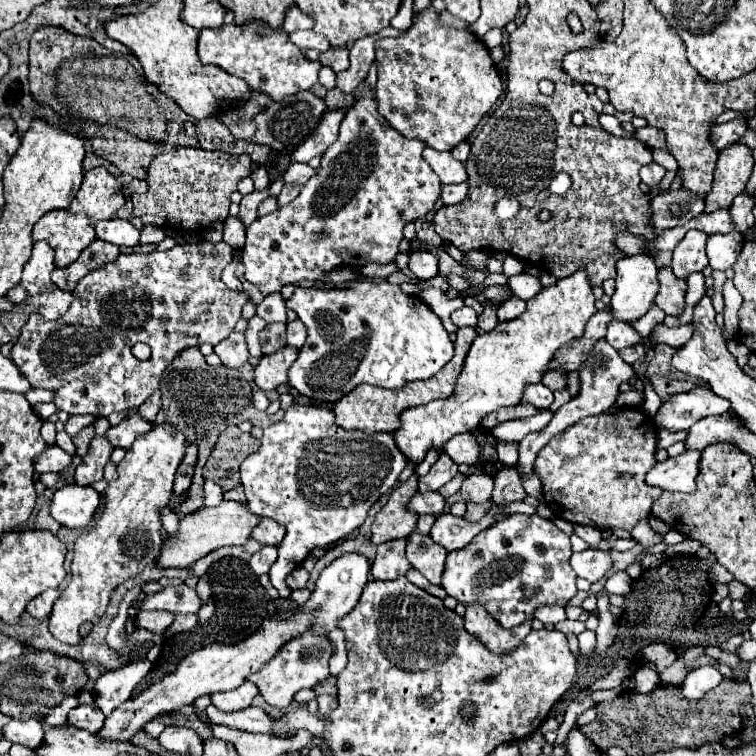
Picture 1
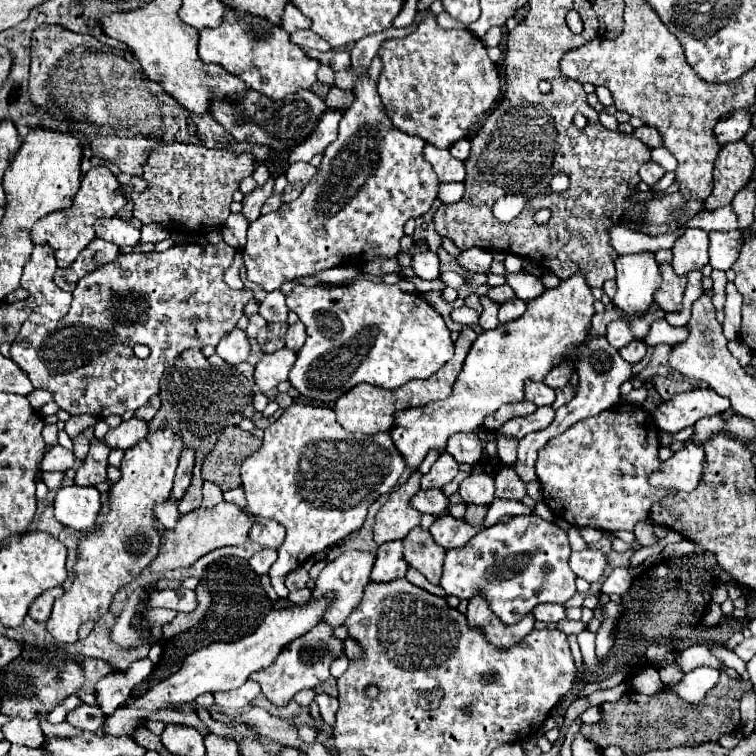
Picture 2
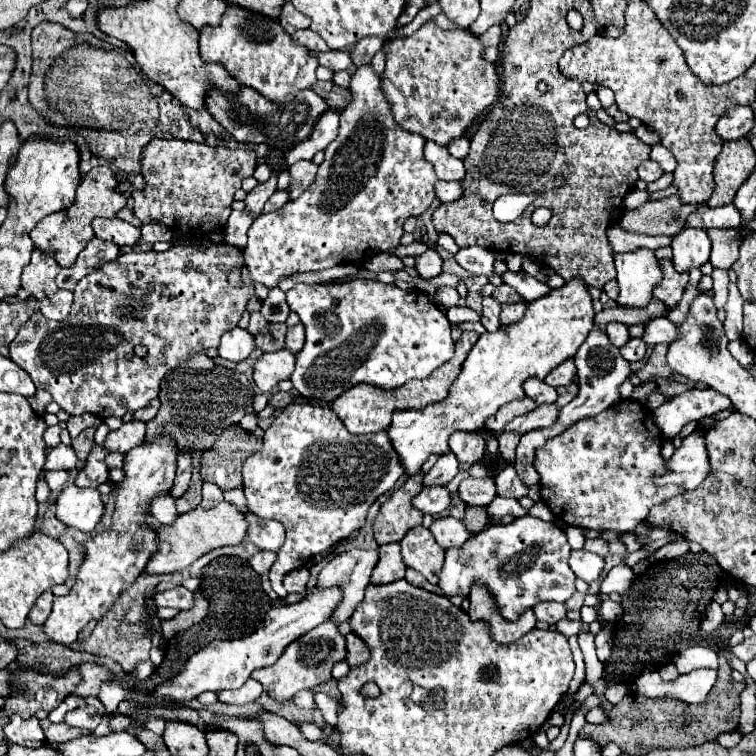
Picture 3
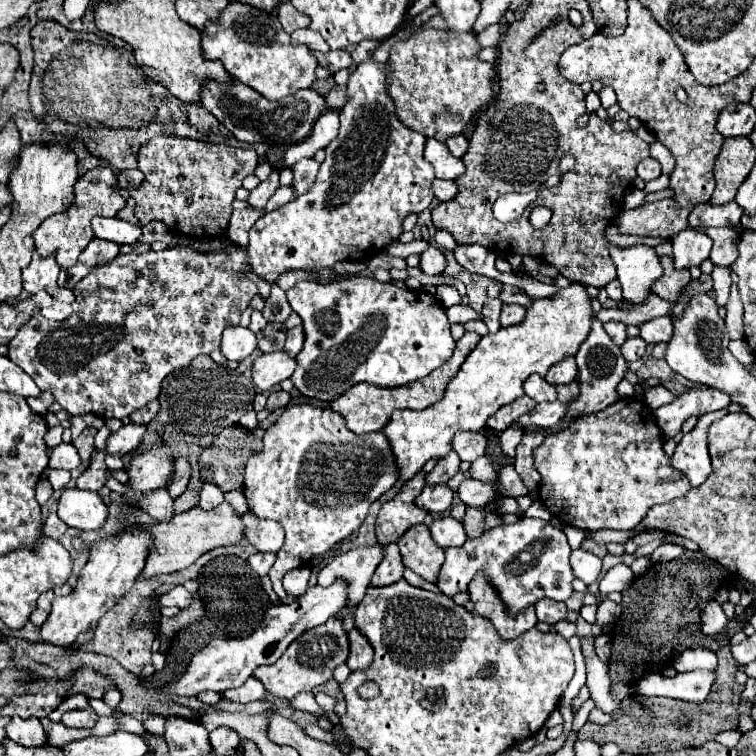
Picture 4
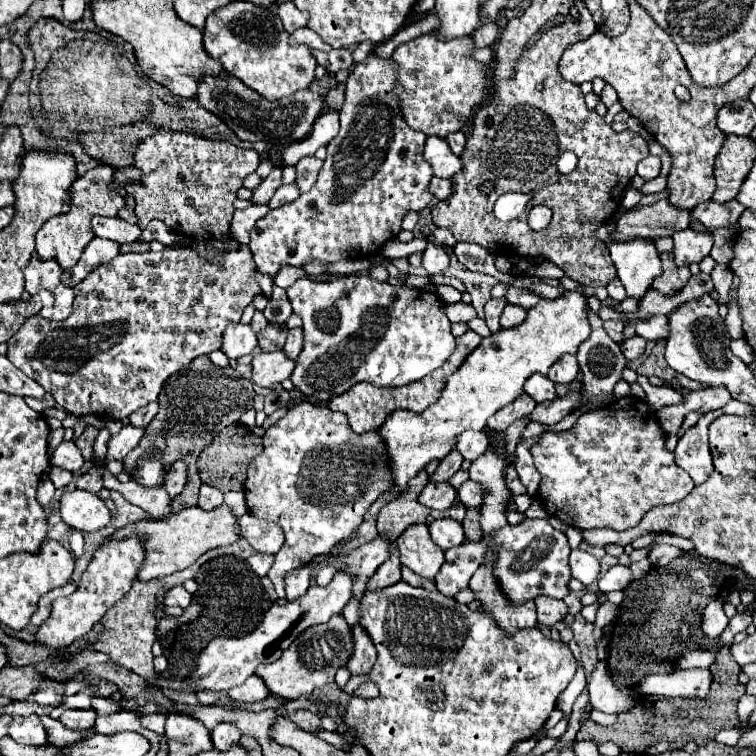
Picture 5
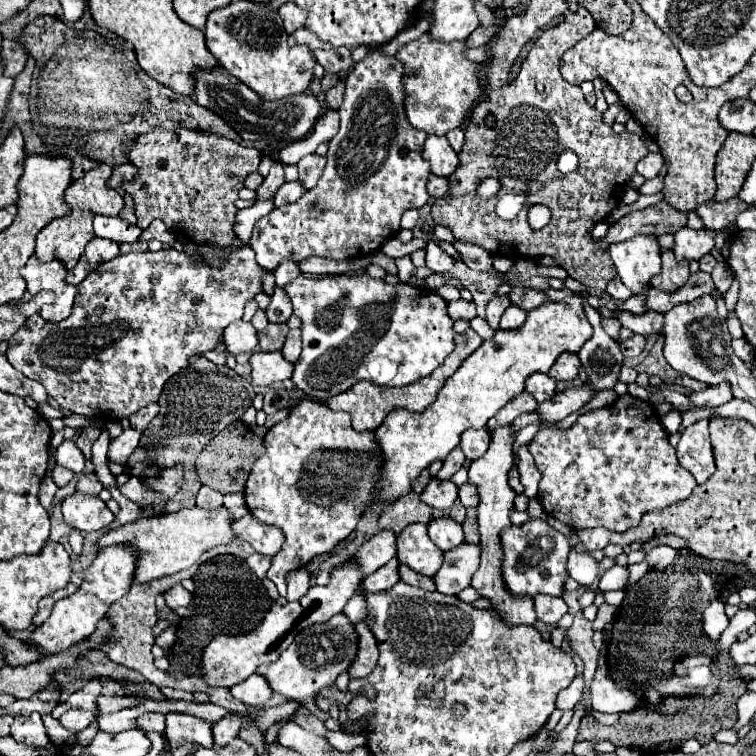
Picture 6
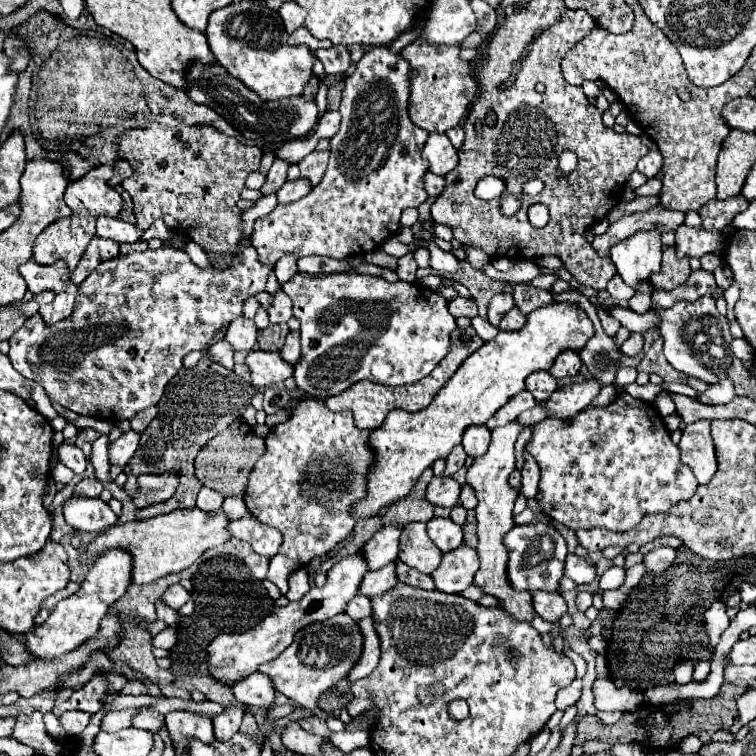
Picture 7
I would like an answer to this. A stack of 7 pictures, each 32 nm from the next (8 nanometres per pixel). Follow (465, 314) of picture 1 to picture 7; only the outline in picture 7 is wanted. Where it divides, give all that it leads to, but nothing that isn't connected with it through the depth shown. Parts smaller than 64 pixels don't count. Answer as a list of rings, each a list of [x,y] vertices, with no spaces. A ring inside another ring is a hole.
[[[456,296],[454,300],[450,300],[448,310],[452,312],[454,318],[460,318],[460,316],[474,318],[474,316],[478,316],[478,306],[476,306],[476,302],[474,302],[472,298],[464,298],[464,296]]]

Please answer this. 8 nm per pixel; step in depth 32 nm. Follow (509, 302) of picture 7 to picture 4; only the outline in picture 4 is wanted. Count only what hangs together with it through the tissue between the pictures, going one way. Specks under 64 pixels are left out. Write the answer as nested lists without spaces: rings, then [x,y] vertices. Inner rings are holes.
[[[490,298],[490,300],[484,302],[484,310],[482,310],[482,314],[484,314],[484,322],[486,322],[486,326],[488,326],[490,332],[496,332],[496,330],[500,328],[498,318],[500,318],[502,306],[504,306],[504,302],[502,302],[500,298]]]

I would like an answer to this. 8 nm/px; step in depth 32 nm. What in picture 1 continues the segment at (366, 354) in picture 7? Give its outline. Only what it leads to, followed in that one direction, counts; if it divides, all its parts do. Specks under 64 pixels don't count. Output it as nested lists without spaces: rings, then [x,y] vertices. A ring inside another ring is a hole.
[[[356,280],[352,286],[348,288],[302,288],[302,286],[296,286],[296,292],[286,300],[286,306],[290,310],[294,310],[298,314],[298,318],[304,322],[306,330],[308,330],[308,338],[306,338],[306,344],[302,346],[296,362],[292,364],[290,372],[288,372],[288,382],[292,388],[296,388],[302,396],[308,396],[308,398],[314,398],[314,400],[320,400],[320,402],[336,402],[340,400],[340,396],[344,396],[346,392],[350,392],[352,388],[356,388],[358,384],[372,384],[372,386],[380,386],[380,388],[390,388],[390,390],[396,390],[396,388],[402,388],[406,382],[412,382],[412,380],[426,380],[430,376],[434,376],[444,364],[448,364],[454,356],[454,346],[450,342],[450,336],[442,324],[442,320],[432,312],[432,308],[418,296],[408,296],[400,290],[400,286],[396,284],[388,284],[386,280],[382,282],[372,282],[372,280]]]

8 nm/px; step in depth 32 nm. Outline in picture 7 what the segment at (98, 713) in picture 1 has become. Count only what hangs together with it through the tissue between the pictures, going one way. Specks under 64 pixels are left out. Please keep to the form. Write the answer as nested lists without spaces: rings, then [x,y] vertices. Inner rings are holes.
[[[72,710],[72,712],[64,712],[60,718],[60,724],[62,728],[72,734],[72,736],[78,736],[90,722],[90,714],[88,712],[80,712],[80,710]]]

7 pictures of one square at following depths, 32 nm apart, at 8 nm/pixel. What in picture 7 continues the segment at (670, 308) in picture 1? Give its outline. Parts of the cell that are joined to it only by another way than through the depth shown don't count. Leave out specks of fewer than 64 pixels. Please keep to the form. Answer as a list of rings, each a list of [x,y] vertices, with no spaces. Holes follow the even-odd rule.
[[[664,246],[664,258],[662,258],[662,268],[660,272],[650,276],[650,282],[654,288],[662,288],[662,290],[672,290],[678,284],[686,282],[686,278],[690,276],[690,264],[688,258],[678,258],[676,256],[676,248],[674,246]]]

